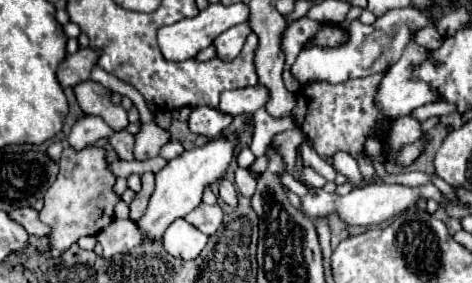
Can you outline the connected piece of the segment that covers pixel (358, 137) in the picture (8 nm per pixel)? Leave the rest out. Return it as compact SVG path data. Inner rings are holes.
M364 77L350 79L342 85L326 85L314 83L300 87L296 97L298 105L294 107L294 121L304 131L304 135L314 141L314 149L318 155L334 155L336 151L348 151L358 157L364 149L364 139L372 133L384 137L390 123L378 117L378 109L374 105L374 89L382 77Z

